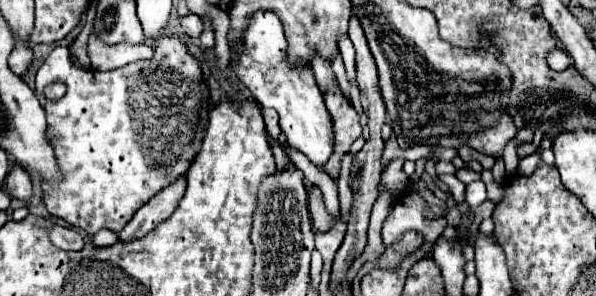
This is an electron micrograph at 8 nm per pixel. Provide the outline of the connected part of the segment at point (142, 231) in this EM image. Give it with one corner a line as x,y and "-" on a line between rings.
180,178
180,180
176,180
176,184
164,188
160,194
156,194
148,204
144,204
144,208
140,208
134,214
130,224
124,226
124,230
118,234
118,240
130,242
136,238
144,238
158,224
168,220
174,214
176,204
184,196
184,190
186,190
186,178

